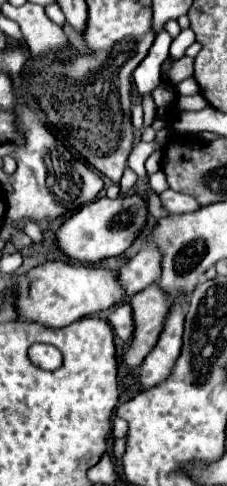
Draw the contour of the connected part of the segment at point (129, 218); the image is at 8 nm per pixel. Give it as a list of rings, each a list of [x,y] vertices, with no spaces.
[[[125,196],[125,198],[99,198],[97,202],[85,204],[81,210],[71,214],[55,232],[57,248],[77,260],[81,264],[95,264],[111,256],[119,256],[125,252],[137,234],[143,230],[147,218],[147,204],[139,196]]]

